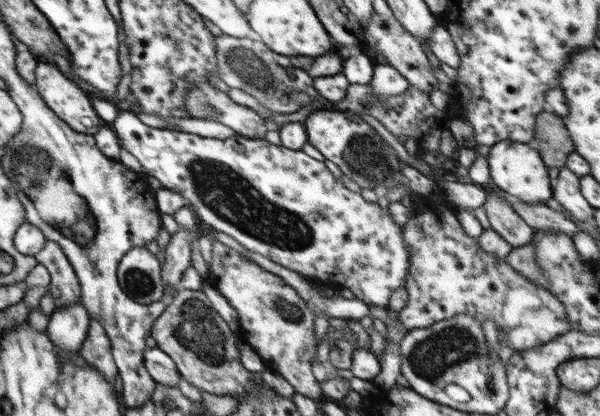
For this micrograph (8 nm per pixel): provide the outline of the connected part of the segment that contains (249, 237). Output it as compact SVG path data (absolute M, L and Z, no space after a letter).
M122 107L122 111L118 113L112 123L115 134L119 137L119 142L122 148L126 149L136 157L141 163L141 166L148 171L148 176L156 178L162 188L179 193L185 199L190 201L189 206L195 212L198 220L207 223L217 232L221 231L230 235L245 249L261 253L264 257L268 257L282 267L287 267L292 271L297 271L300 275L305 275L308 279L321 284L342 287L350 289L356 296L356 299L366 302L367 304L379 305L386 307L389 304L391 293L398 288L402 288L405 282L405 277L408 273L409 257L408 246L404 244L403 228L398 225L389 213L388 207L384 207L379 202L368 202L362 198L360 193L352 192L342 184L340 179L326 168L324 162L316 160L308 156L303 150L293 150L284 146L271 144L263 139L248 139L240 134L228 137L226 139L201 137L196 134L170 130L168 128L154 128L144 124L135 114L128 111L126 107Z

